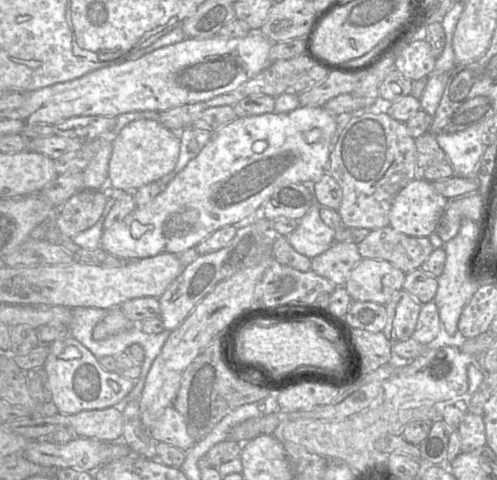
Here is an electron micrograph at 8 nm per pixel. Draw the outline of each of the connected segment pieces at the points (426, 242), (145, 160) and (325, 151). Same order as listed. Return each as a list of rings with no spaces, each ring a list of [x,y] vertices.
[[[391,226],[371,230],[357,246],[362,258],[386,260],[405,273],[418,269],[435,249],[429,237],[409,236]]]
[[[139,119],[129,123],[114,137],[112,144],[106,187],[129,192],[170,173],[176,166],[181,146],[178,133],[154,119]]]
[[[300,106],[288,113],[266,113],[248,117],[236,118],[235,120],[223,125],[212,133],[211,139],[201,149],[199,154],[193,158],[185,168],[179,172],[151,202],[142,207],[137,207],[132,213],[123,220],[114,223],[110,228],[103,231],[101,236],[101,247],[109,254],[121,259],[142,259],[153,257],[161,253],[172,253],[179,255],[187,249],[196,247],[201,241],[206,239],[216,230],[228,226],[241,226],[251,219],[260,215],[260,208],[272,193],[280,186],[290,183],[304,183],[319,181],[327,173],[330,154],[338,139],[338,123],[336,116],[328,112],[323,106]]]

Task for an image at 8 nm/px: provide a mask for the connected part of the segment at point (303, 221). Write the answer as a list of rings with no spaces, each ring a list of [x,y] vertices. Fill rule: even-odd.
[[[318,204],[312,205],[299,219],[297,228],[287,236],[290,245],[300,254],[312,259],[325,252],[334,242],[336,230],[321,219]]]

